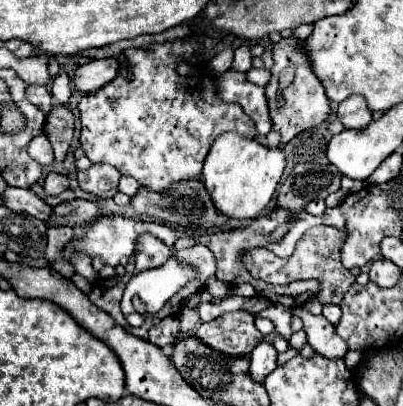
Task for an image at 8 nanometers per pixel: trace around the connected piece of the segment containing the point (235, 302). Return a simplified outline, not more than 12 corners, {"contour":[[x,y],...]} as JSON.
{"contour":[[230,296],[220,302],[220,308],[240,310],[248,298],[244,296]]}

